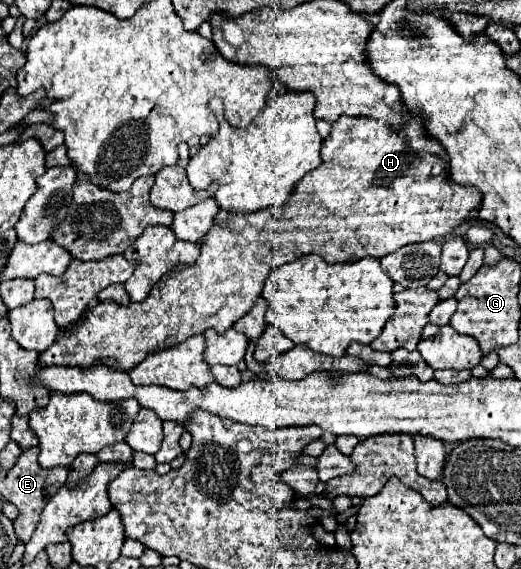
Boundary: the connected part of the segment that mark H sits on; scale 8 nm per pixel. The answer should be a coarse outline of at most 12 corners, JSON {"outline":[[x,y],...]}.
{"outline":[[340,117],[284,207],[230,213],[148,299],[100,301],[40,367],[130,371],[230,329],[310,253],[380,259],[480,205],[444,157]]}

